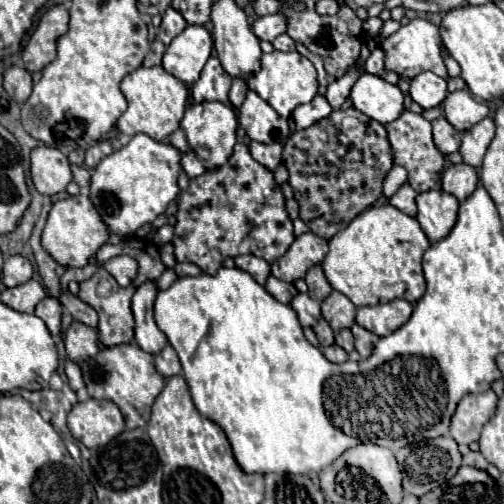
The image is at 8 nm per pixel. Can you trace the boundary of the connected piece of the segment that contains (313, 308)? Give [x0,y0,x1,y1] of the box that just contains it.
[290,294,322,326]

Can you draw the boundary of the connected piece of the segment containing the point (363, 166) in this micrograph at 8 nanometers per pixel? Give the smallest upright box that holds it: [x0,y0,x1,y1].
[282,108,392,240]

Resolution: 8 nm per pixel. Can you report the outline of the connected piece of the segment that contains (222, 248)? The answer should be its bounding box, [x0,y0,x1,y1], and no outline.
[174,144,294,274]

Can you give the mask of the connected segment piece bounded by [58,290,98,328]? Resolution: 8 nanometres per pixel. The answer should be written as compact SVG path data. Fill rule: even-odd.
M62 290L62 294L60 294L58 300L60 300L60 304L64 306L64 310L68 310L68 312L72 314L74 320L80 320L80 322L96 328L96 324L98 324L98 314L96 314L88 304L84 304L78 296Z

